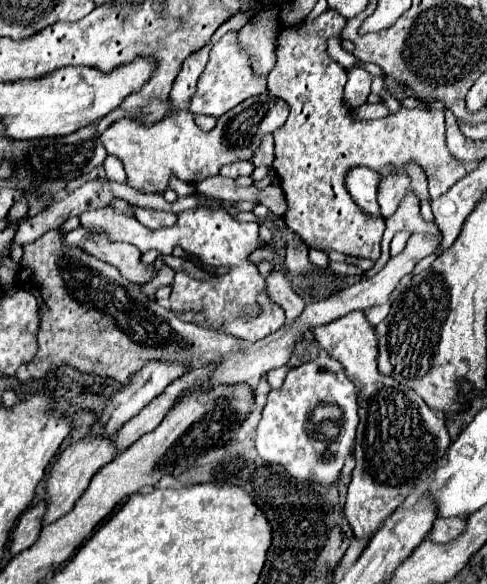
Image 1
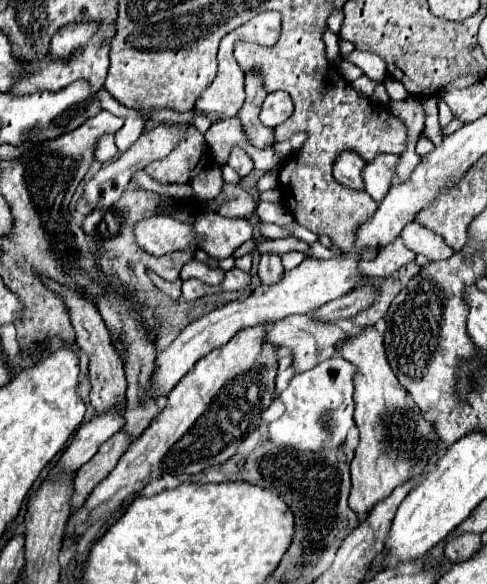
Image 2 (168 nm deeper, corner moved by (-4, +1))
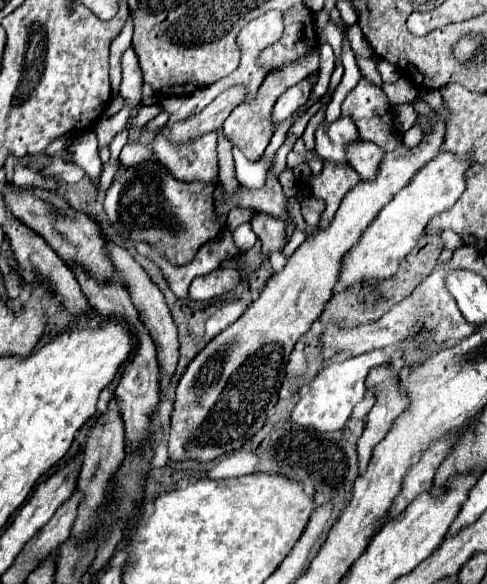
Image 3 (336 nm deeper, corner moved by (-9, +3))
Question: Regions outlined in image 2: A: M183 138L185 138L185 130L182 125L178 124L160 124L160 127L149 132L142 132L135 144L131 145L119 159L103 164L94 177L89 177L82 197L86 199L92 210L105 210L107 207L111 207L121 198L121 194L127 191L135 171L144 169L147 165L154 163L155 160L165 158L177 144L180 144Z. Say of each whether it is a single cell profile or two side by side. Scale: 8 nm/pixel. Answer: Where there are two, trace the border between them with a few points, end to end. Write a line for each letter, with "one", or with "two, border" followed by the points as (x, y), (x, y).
A: one

